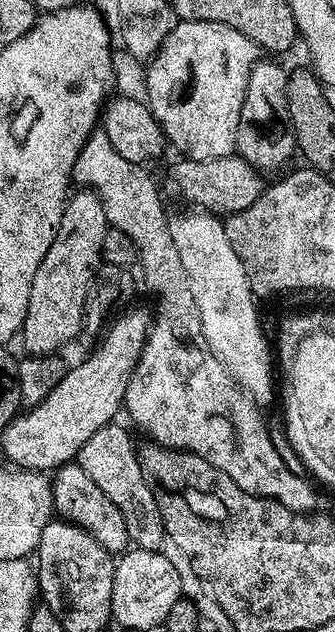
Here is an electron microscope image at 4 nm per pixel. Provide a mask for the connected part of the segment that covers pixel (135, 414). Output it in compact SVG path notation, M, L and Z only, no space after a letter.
M102 127L95 128L91 133L74 164L73 180L77 184L79 181L82 184L79 186L87 190L97 192L106 212L107 222L130 236L132 243L138 248L140 266L142 265L142 273L146 276L147 283L159 293L158 313L156 309L150 333L146 337L146 346L128 383L125 412L130 412L131 419L140 428L150 428L163 446L185 449L188 453L196 453L208 459L208 463L228 474L244 491L264 497L267 501L278 501L293 513L309 514L315 508L313 487L300 474L293 473L286 466L285 459L278 454L278 449L258 414L261 413L259 406L243 392L238 382L230 376L230 372L222 366L217 355L206 345L200 311L196 311L196 299L192 299L192 287L186 282L184 263L180 263L180 254L177 253L176 243L172 239L170 217L162 206L158 185L148 169L124 159L109 141Z

